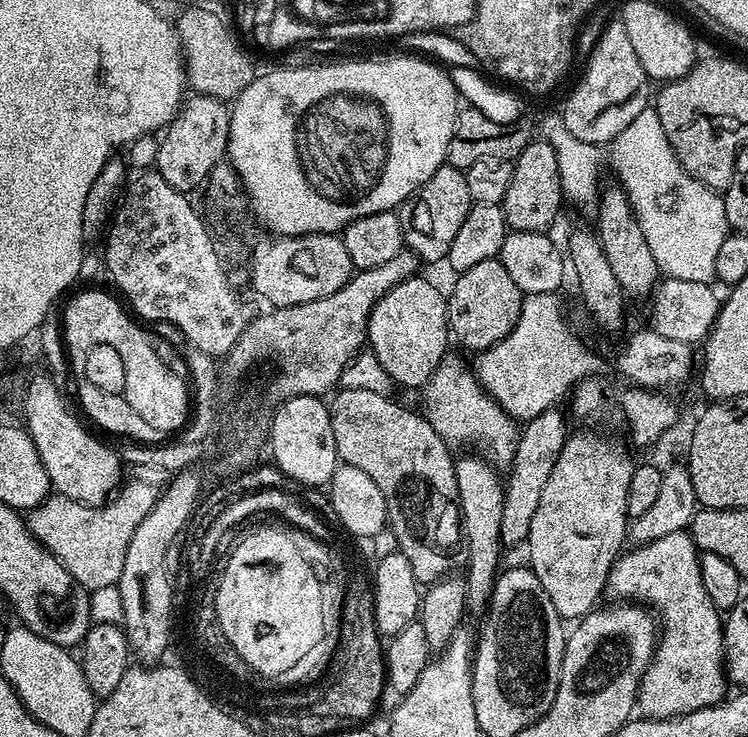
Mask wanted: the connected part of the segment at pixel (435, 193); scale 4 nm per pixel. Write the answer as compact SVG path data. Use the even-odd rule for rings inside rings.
M445 163L409 200L404 201L398 209L402 222L402 234L407 251L412 252L421 262L428 260L436 264L445 259L454 243L454 237L466 222L466 214L470 214L473 203L470 198L470 189L466 186L463 168L455 168L453 164Z

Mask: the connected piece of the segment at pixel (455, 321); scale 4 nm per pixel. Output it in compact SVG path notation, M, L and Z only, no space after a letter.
M498 258L478 262L478 266L470 266L470 270L459 273L455 279L452 293L449 291L446 296L448 327L455 343L457 340L472 354L482 353L514 330L525 293L518 290L514 278L510 278L506 266L502 266Z

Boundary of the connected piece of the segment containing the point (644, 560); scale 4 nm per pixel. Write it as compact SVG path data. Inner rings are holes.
M687 531L667 534L649 544L633 547L630 551L633 552L625 551L613 562L608 575L607 591L613 592L617 601L639 602L641 605L651 606L658 613L660 627L656 654L648 664L648 669L644 671L644 682L640 685L639 711L649 720L666 720L671 716L685 716L694 710L719 704L725 699L729 691L727 688L730 688L724 666L722 612L714 606L714 602L710 602L706 586L702 586L701 553L692 537Z

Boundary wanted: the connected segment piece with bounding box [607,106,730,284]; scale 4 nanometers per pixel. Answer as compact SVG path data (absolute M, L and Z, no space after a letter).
M655 107L644 108L642 114L612 140L607 152L620 179L617 180L619 187L628 196L661 273L686 282L712 284L716 280L714 258L718 258L718 249L730 235L724 198L717 189L698 182L680 165L662 130L662 122L658 122Z

